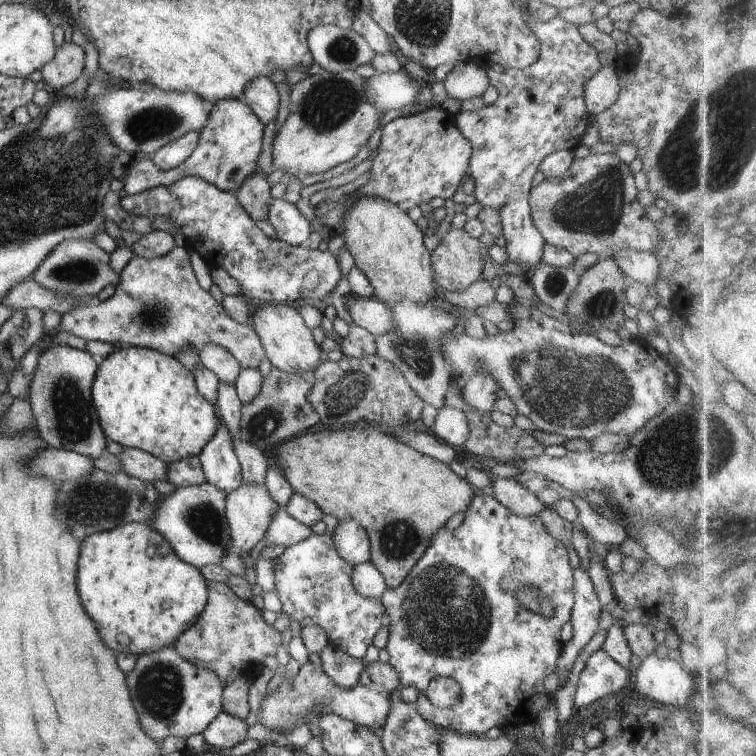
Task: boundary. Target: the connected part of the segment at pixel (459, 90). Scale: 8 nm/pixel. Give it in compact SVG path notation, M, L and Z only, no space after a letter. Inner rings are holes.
M472 61L457 62L444 78L444 87L448 97L459 100L470 100L482 96L490 86L487 70Z

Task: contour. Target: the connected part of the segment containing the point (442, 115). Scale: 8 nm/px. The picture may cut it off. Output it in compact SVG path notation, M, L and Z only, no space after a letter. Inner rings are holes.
M428 107L419 114L396 118L384 124L380 146L375 151L376 157L372 159L372 168L368 171L370 180L340 200L327 197L318 204L315 212L319 213L323 224L331 233L342 235L345 219L361 197L387 201L406 213L434 198L445 201L452 199L469 171L472 153L470 142L460 133L455 121L455 115L447 110Z

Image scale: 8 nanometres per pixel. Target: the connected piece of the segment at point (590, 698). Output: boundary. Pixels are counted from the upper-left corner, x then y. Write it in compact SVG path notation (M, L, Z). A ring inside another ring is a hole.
M602 649L595 651L579 676L574 694L576 708L584 709L604 696L620 692L630 680L630 673L630 669L620 666Z

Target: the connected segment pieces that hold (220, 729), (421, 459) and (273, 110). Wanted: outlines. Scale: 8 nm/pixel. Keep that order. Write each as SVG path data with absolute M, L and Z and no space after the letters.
M218 714L203 731L204 740L213 747L229 749L243 742L248 726L244 721L230 714Z
M364 424L345 426L342 428L327 428L326 430L320 430L320 432L316 432L315 434L302 433L297 437L283 442L278 448L274 448L272 451L277 454L276 458L283 468L285 478L291 483L292 489L296 493L313 501L318 508L322 510L324 515L335 516L338 521L348 518L355 519L363 526L364 530L366 530L370 544L371 558L369 560L376 566L376 568L378 568L380 574L384 576L387 589L394 589L398 585L404 583L406 576L408 576L408 572L412 571L412 568L414 568L418 563L418 560L424 555L424 552L427 552L434 534L438 533L448 523L448 520L450 520L452 516L459 513L465 514L477 492L477 490L464 478L460 478L460 476L456 475L448 465L422 455L420 452L413 450L406 444L400 444L398 440L395 440L394 436L384 431L383 428L380 428L379 426Z
M268 77L252 80L244 90L242 101L265 126L277 118L280 96Z

